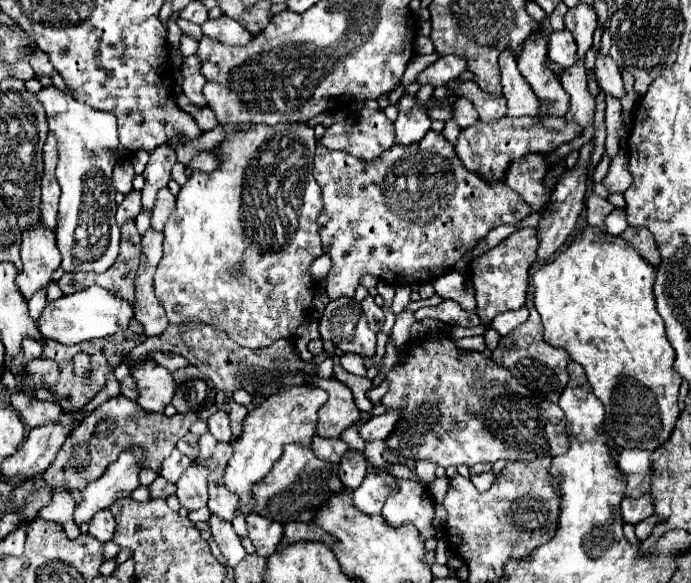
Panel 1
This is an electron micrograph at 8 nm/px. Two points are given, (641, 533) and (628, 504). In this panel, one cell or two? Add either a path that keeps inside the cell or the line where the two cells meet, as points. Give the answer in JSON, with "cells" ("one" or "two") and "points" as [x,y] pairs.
{"cells":"two","points":[[635,526],[638,523],[640,523],[640,521],[644,521],[644,519],[647,519],[648,517],[651,517],[655,514]]}

